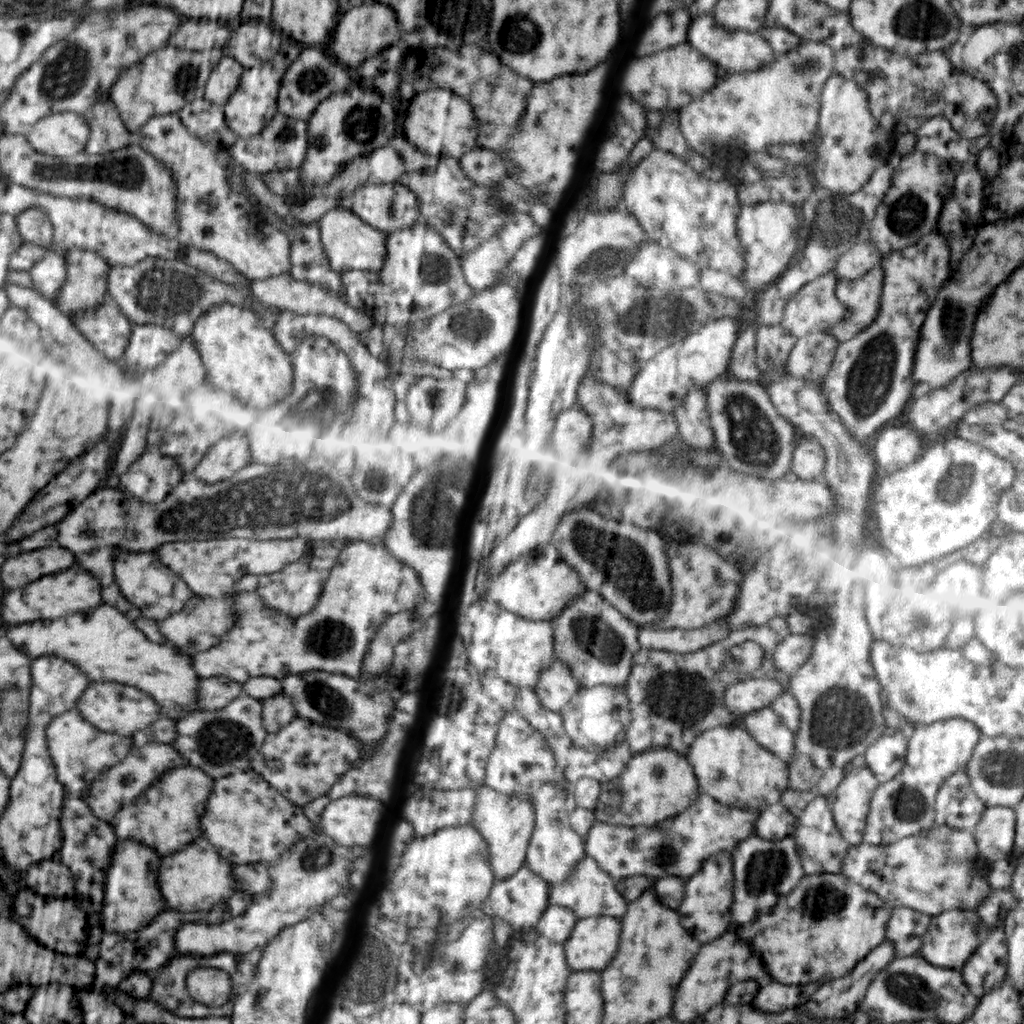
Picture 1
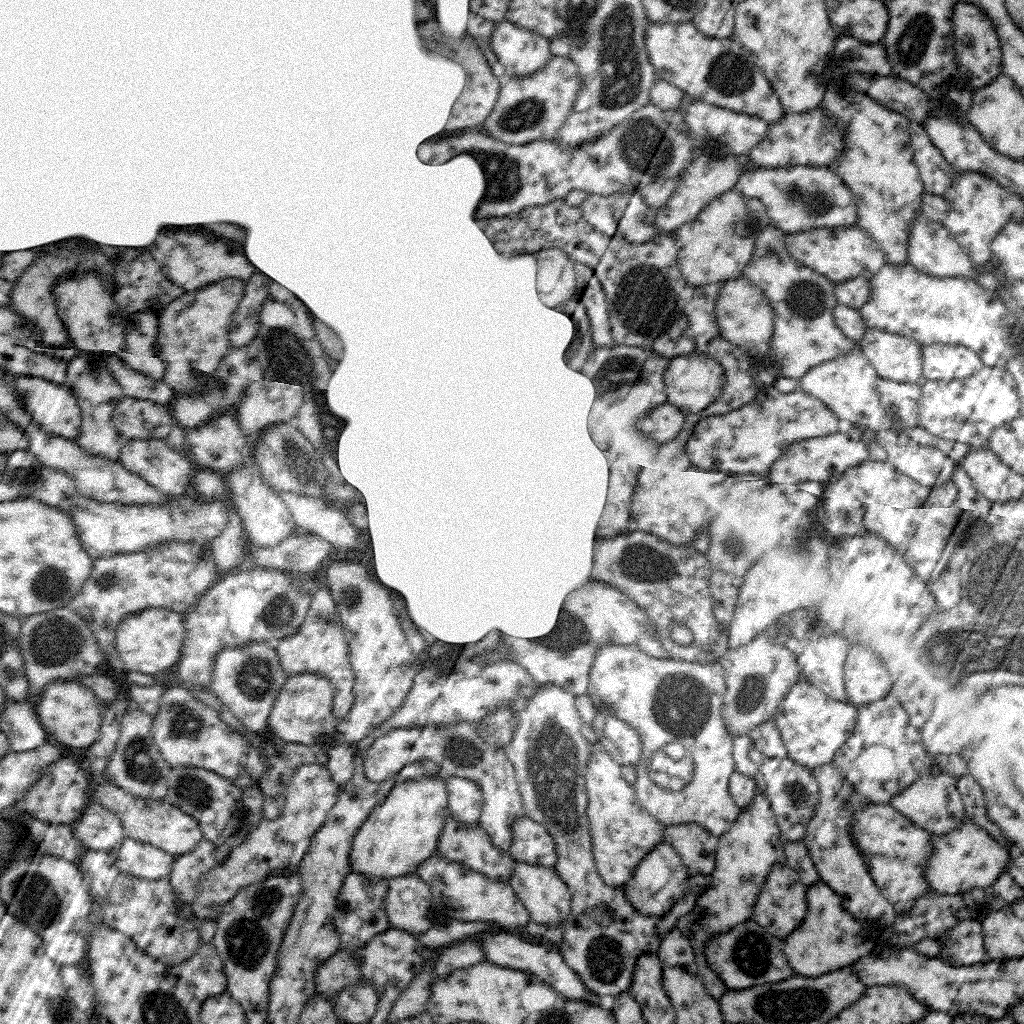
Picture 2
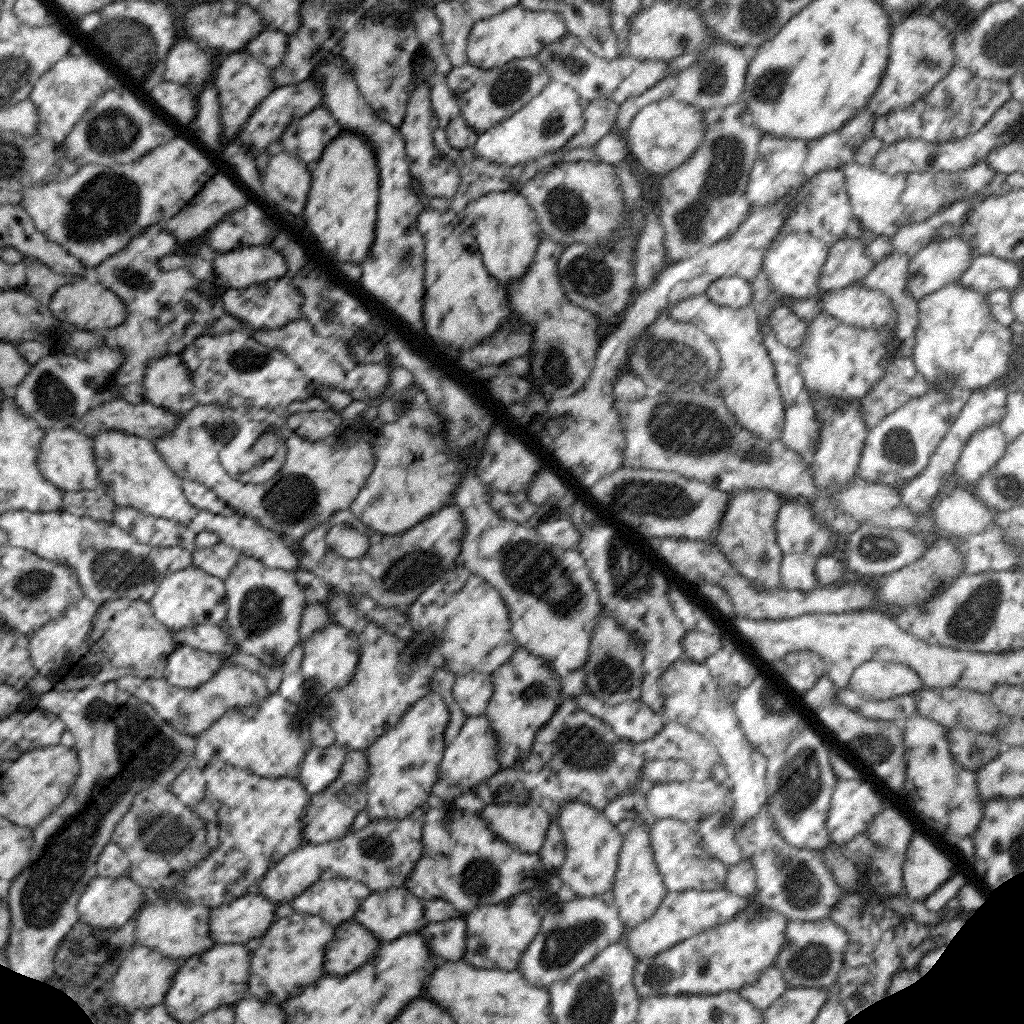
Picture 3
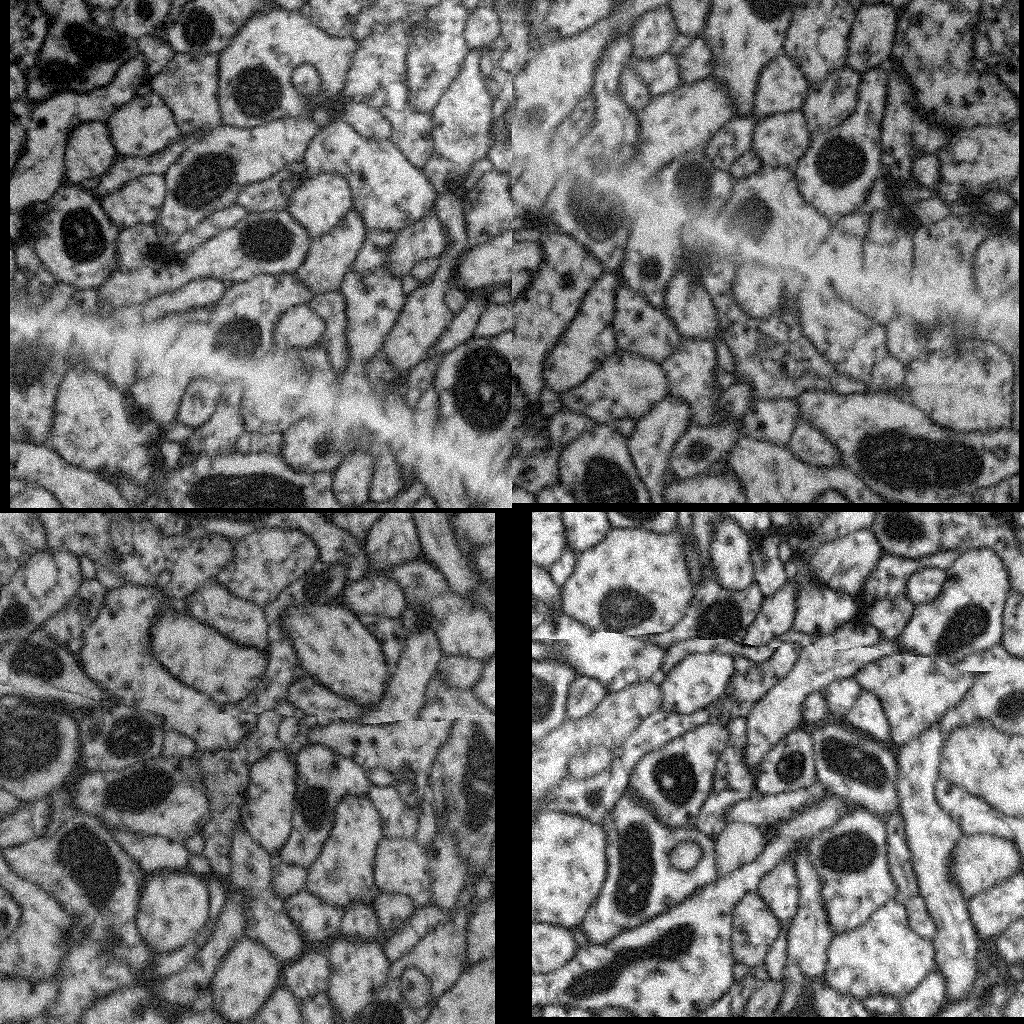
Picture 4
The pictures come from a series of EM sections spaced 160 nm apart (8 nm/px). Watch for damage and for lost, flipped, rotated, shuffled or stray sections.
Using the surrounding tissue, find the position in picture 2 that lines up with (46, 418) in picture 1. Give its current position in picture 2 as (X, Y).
(502, 1013)

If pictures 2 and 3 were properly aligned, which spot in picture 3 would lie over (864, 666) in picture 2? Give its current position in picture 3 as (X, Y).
(201, 670)

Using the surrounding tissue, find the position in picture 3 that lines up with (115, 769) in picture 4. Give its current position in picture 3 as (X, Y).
(614, 272)

